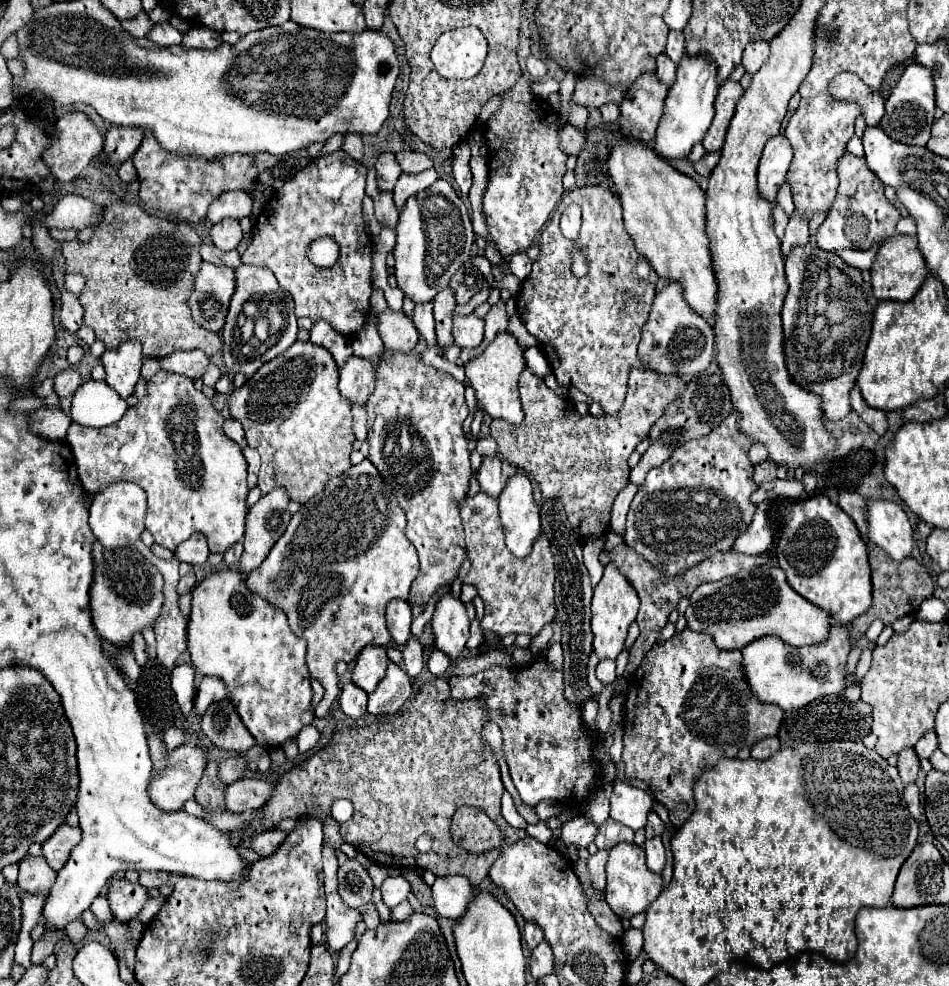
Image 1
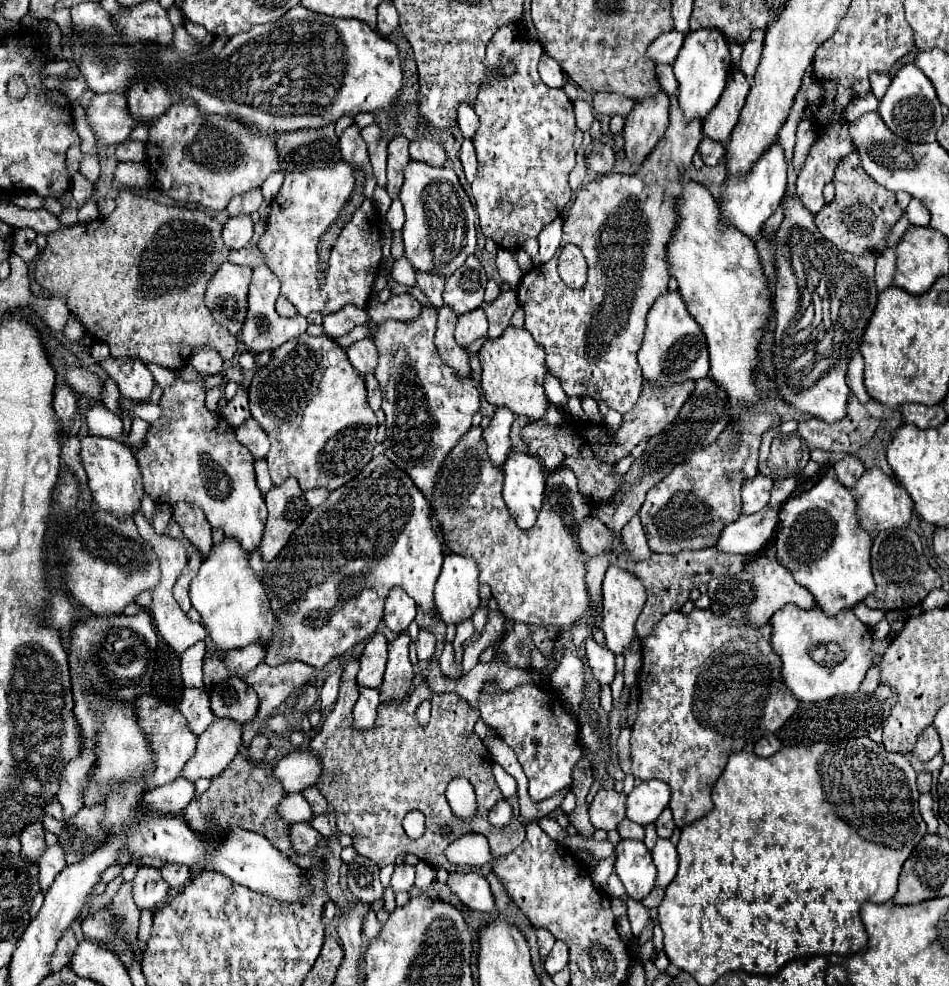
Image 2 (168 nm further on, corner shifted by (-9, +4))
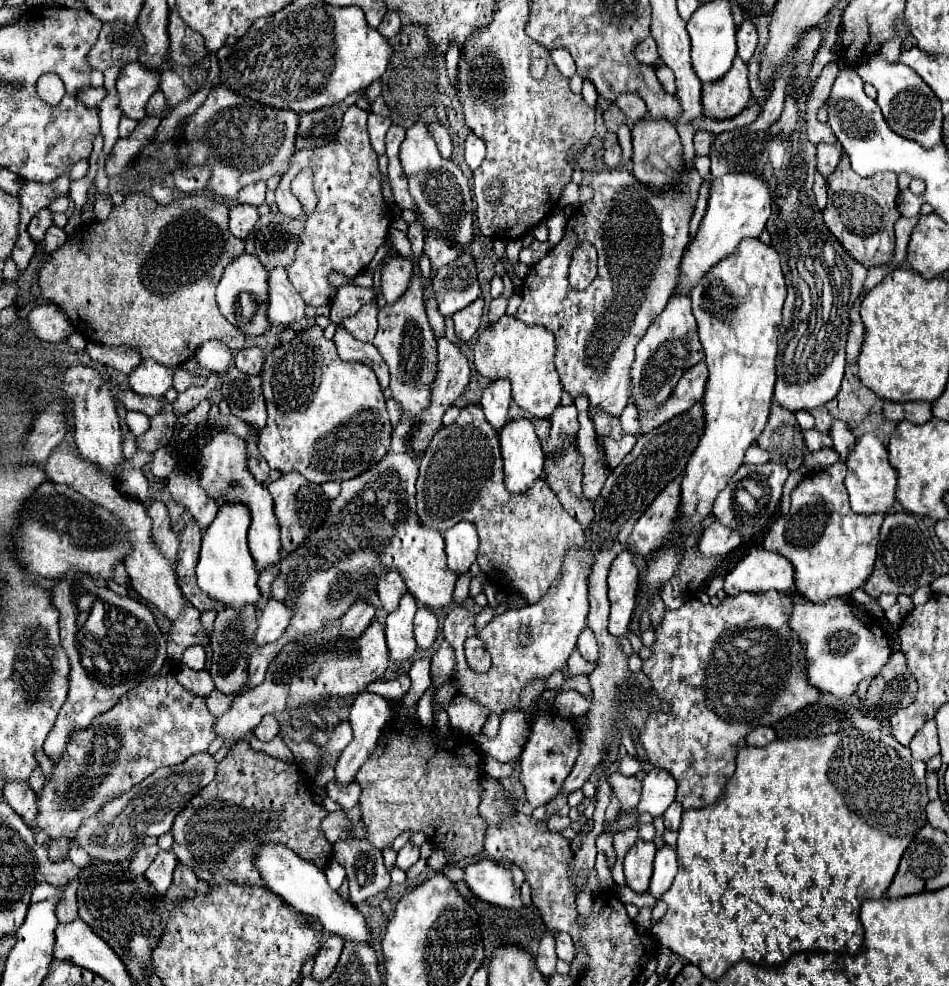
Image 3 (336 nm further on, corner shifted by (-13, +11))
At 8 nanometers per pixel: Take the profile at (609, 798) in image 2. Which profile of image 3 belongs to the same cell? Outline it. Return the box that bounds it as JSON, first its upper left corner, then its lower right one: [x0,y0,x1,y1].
[609,772,641,808]

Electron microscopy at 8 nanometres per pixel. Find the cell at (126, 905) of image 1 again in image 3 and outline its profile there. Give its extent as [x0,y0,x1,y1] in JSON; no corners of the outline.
[145,850,177,894]

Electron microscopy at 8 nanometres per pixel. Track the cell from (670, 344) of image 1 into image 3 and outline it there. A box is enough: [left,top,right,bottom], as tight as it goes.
[631,296,705,412]

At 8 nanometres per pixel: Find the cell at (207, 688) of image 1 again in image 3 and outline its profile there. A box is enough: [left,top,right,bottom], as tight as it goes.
[255,598,293,646]

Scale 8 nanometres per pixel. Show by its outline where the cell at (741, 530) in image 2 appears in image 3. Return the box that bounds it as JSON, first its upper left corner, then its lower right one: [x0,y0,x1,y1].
[697,522,743,556]

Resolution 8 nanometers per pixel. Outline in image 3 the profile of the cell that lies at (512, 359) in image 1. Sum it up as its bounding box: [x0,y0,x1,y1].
[475,316,563,418]

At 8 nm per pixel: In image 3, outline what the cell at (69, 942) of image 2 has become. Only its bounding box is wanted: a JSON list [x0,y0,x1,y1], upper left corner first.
[57,880,79,924]

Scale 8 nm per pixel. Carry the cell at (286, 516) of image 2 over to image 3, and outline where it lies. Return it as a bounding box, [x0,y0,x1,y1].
[267,472,329,554]

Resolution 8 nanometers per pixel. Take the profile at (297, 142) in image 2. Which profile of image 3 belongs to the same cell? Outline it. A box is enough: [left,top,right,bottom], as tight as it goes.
[297,94,361,150]

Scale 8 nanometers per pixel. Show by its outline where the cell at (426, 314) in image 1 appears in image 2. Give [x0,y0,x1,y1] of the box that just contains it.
[417,273,445,309]

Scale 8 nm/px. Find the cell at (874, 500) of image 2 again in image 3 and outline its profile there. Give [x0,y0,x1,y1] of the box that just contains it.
[845,432,897,514]

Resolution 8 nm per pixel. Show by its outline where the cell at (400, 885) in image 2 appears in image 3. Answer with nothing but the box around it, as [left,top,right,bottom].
[397,842,419,870]

